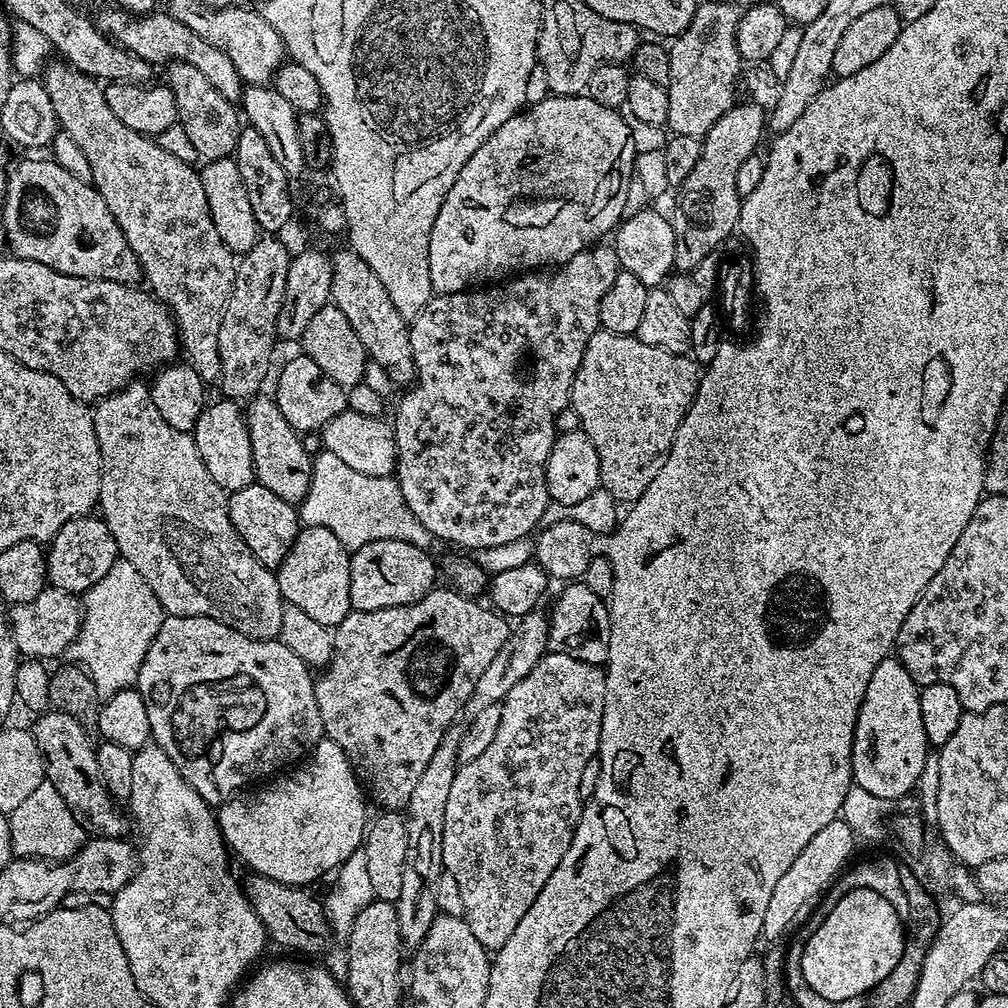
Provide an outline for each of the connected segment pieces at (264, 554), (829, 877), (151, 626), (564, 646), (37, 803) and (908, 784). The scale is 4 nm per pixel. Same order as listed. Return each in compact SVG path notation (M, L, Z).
M255 482L229 495L228 513L230 522L234 522L234 530L238 530L242 542L250 546L254 558L273 570L279 568L284 561L302 527L302 521L293 505L282 502L278 494Z
M842 818L822 826L822 830L818 830L818 834L814 834L814 838L806 842L802 854L794 858L790 870L786 870L782 878L778 878L774 886L774 894L770 894L770 903L766 905L766 918L762 918L762 936L765 941L776 940L783 932L791 933L807 921L825 892L853 859L851 856L856 843L858 843L856 833L850 830L850 826L846 826Z
M123 558L110 566L106 578L98 578L92 589L83 593L80 632L72 643L70 656L88 672L100 698L113 696L135 685L146 650L150 650L165 615L146 578Z
M568 582L563 585L556 609L550 612L548 652L566 654L587 664L604 666L610 654L610 614L605 597L594 594L583 582Z
M47 782L40 784L38 790L33 790L18 805L18 810L10 813L8 824L12 856L16 858L53 862L68 860L86 842L84 828L74 818L70 806L62 802L62 794L58 794L58 790L54 790L54 786Z
M889 658L878 662L874 674L870 674L870 684L866 686L864 701L856 719L856 737L852 739L852 778L859 787L865 788L880 800L895 802L904 796L919 780L925 766L930 745L925 738L920 713L920 693L914 687L910 674L900 665L900 661Z

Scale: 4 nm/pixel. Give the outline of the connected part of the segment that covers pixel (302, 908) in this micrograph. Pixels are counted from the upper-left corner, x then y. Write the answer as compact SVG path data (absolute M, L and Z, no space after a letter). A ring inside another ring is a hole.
M249 875L244 884L244 893L252 903L252 909L258 914L269 941L284 948L293 948L296 952L320 952L328 944L330 929L324 913L324 905L311 896L309 889L295 884L274 882L265 876Z

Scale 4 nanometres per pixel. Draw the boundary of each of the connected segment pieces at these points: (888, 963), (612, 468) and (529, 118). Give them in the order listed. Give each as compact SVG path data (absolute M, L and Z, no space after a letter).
M851 889L826 920L812 930L802 953L802 973L806 985L825 998L864 996L882 983L902 957L906 928L900 917L874 890Z
M597 330L590 338L572 383L570 405L580 419L579 431L584 432L590 442L594 442L594 450L598 450L600 487L618 502L637 500L642 490L654 482L658 470L662 470L678 426L682 426L682 418L686 418L694 402L701 375L701 365L691 355L676 355L664 348L646 345L635 334L619 336Z
M586 94L579 96L549 95L547 100L531 105L527 110L521 110L510 117L490 138L486 138L478 150L462 166L458 178L454 178L454 186L446 194L442 202L442 210L438 210L438 218L434 218L434 226L430 230L430 246L428 247L428 265L430 266L430 282L433 293L448 296L451 292L463 292L473 286L484 286L489 282L500 282L513 274L525 270L544 270L549 266L559 266L566 263L574 254L583 248L593 247L603 241L604 236L619 225L625 215L624 207L628 204L628 183L634 180L634 149L631 144L631 131L628 121L615 108L602 106L602 102L594 102Z

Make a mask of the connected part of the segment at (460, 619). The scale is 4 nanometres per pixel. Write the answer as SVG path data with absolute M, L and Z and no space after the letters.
M434 586L426 595L418 598L418 602L406 606L394 606L386 610L370 610L369 612L355 610L349 612L348 616L342 618L342 622L334 629L334 654L331 662L314 680L318 698L318 714L322 714L325 737L338 742L338 746L342 746L346 758L355 768L356 775L366 789L367 795L371 799L373 796L381 804L379 807L384 810L407 809L410 794L414 791L414 786L418 783L422 770L426 770L426 762L430 762L434 750L438 750L438 742L442 742L449 726L463 713L464 704L470 698L478 678L482 678L482 670L486 670L486 666L490 666L494 654L498 654L498 650L502 650L502 646L510 635L509 621L501 613L488 606L483 608L479 604L481 602L479 599L466 596L451 586L440 587Z

